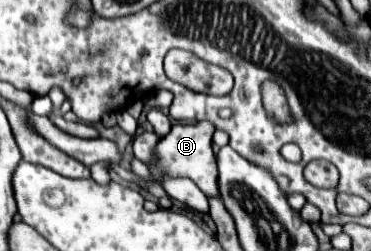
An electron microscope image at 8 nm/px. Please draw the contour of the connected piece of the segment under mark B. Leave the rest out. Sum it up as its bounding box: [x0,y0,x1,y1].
[151,123,219,195]

